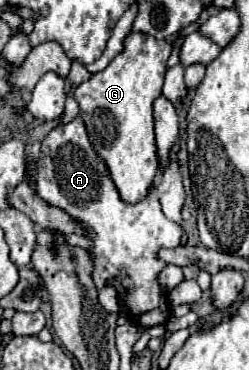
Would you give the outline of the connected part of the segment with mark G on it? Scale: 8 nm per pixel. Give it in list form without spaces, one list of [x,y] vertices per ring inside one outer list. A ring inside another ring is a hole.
[[[132,32],[124,40],[124,50],[106,66],[106,70],[82,82],[74,92],[90,142],[106,164],[110,178],[126,204],[136,204],[146,198],[146,192],[158,174],[160,160],[154,140],[152,102],[162,94],[170,52],[172,44],[168,40],[156,40],[154,36]]]

